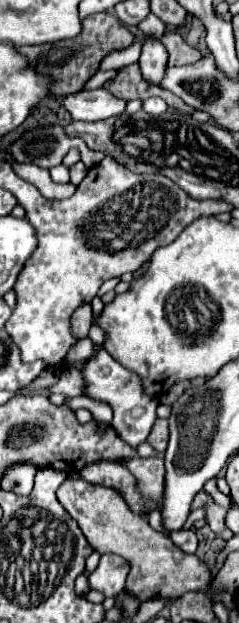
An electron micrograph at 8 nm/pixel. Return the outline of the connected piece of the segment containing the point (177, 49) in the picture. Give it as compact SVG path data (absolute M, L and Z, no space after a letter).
M166 34L162 38L162 44L166 46L168 54L170 54L170 60L168 64L170 66L186 66L186 64L194 64L196 60L200 60L200 52L196 48L190 48L182 38L180 34Z

